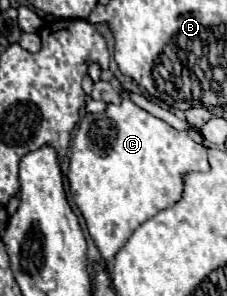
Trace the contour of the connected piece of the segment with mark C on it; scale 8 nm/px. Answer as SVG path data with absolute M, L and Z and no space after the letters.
M127 89L119 91L121 103L107 103L107 109L91 119L81 119L79 129L73 139L71 159L69 159L69 189L73 201L85 217L87 229L95 239L95 245L105 261L109 261L129 239L129 235L147 219L159 211L173 207L183 193L183 173L187 171L207 171L207 149L195 143L187 131L177 131L163 119L153 117L145 109L137 107Z

